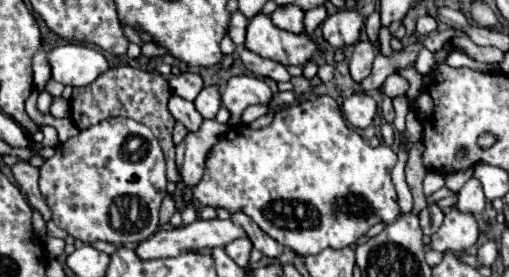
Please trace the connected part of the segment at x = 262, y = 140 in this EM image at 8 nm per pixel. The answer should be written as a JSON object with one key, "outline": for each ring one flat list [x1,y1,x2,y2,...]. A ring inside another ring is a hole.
{"outline":[[325,94,315,100,277,110,273,122,265,128,229,128,227,134,211,148,205,162,205,174,191,190,201,206,225,208,231,214,245,212,273,240,291,248,299,256,311,256,325,248,341,250,351,246,371,226,379,222,389,224,399,216,401,210,391,180,395,164,395,150,385,144,371,148,367,140,345,124,339,104]]}

